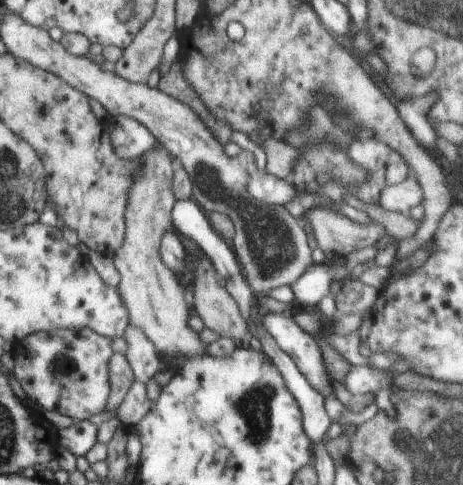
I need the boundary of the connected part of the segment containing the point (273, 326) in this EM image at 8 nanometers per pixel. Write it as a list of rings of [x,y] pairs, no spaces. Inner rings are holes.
[[[266,314],[259,321],[264,330],[274,338],[278,348],[288,355],[298,372],[306,378],[306,382],[323,399],[334,397],[326,376],[329,370],[322,366],[322,358],[318,358],[318,346],[314,342],[314,337],[302,332],[297,323],[282,314]]]

